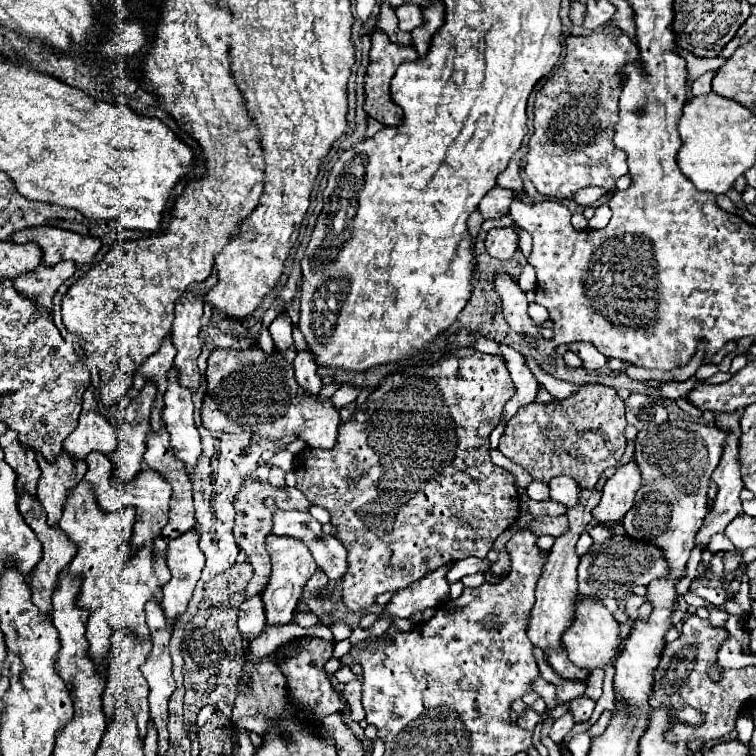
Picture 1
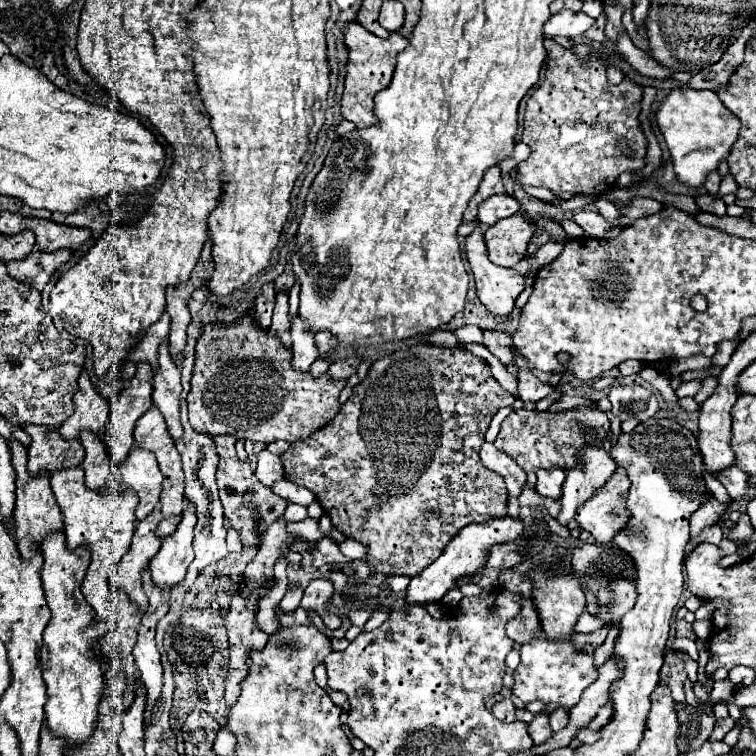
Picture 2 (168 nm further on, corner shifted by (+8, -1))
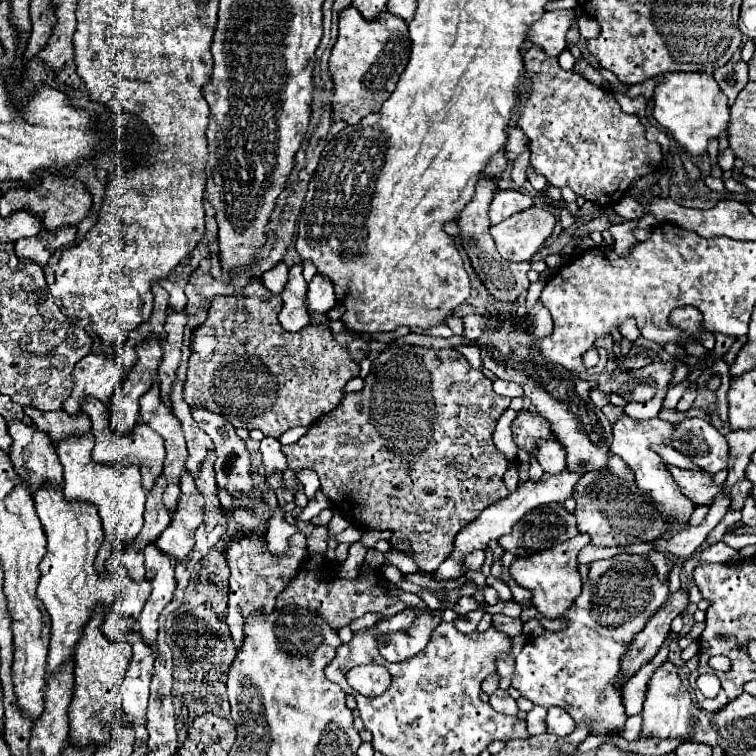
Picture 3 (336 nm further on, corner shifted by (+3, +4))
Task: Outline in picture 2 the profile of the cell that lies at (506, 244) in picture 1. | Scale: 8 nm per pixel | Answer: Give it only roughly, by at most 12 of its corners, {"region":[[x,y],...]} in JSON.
{"region":[[522,213],[484,233],[490,261],[514,267],[534,229]]}

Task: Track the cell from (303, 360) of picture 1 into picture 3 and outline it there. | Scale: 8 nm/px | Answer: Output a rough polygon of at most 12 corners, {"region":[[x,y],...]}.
{"region":[[329,278],[309,282],[307,310],[329,312],[337,304]]}

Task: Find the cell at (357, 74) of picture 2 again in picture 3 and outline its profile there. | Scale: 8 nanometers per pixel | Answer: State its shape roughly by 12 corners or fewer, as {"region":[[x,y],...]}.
{"region":[[339,12],[331,118],[379,112],[409,62],[403,18]]}

